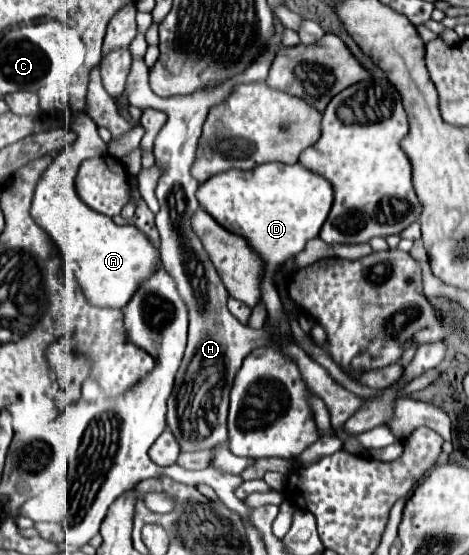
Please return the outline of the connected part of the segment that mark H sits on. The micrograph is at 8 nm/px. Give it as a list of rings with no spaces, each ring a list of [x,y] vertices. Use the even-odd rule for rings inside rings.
[[[273,17],[275,33],[269,37],[269,43],[253,59],[253,63],[233,79],[227,79],[221,85],[215,87],[203,87],[201,91],[195,91],[191,95],[177,95],[161,99],[149,89],[149,69],[143,59],[133,59],[131,69],[127,75],[127,99],[129,105],[135,107],[153,107],[167,113],[167,123],[159,131],[155,139],[155,163],[161,167],[161,179],[157,183],[157,199],[161,205],[161,211],[155,217],[159,235],[161,235],[161,261],[165,269],[173,275],[177,281],[177,289],[181,291],[181,297],[185,297],[185,303],[189,307],[189,341],[185,349],[185,357],[181,361],[181,367],[177,371],[175,387],[169,397],[169,411],[167,411],[167,425],[177,437],[181,451],[199,451],[207,449],[209,445],[221,443],[221,425],[227,425],[227,409],[229,409],[229,391],[233,385],[233,379],[241,367],[241,361],[255,349],[267,343],[271,335],[267,329],[249,329],[243,323],[237,323],[233,315],[229,315],[229,309],[225,309],[227,303],[227,289],[221,283],[207,251],[203,249],[201,241],[191,229],[191,215],[199,207],[195,191],[197,191],[197,179],[191,177],[189,169],[195,159],[197,141],[201,137],[203,121],[209,113],[209,109],[221,101],[227,99],[227,95],[243,83],[255,83],[265,81],[269,67],[275,59],[277,49],[283,45],[283,25],[277,17]]]

